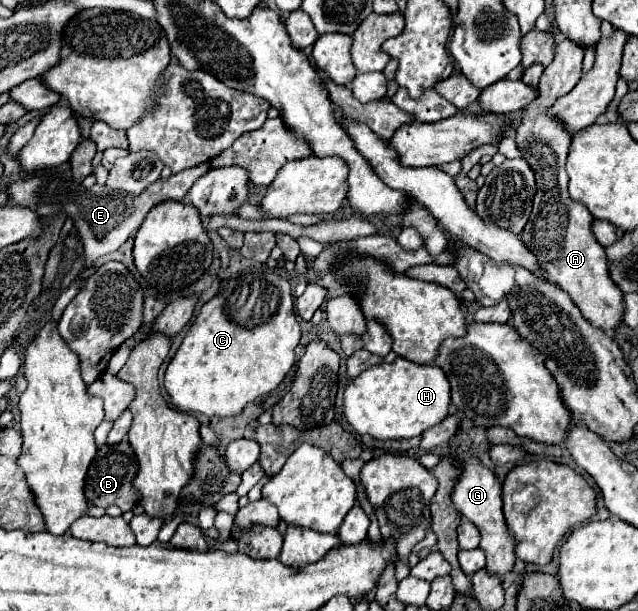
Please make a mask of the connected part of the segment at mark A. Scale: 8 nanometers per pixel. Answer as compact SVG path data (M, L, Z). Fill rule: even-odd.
M562 39L556 45L554 61L544 69L540 85L538 85L538 99L520 111L522 123L514 133L516 145L522 157L530 163L534 177L536 177L536 197L532 215L520 233L522 243L530 253L536 255L542 275L562 287L572 301L578 305L582 315L594 325L604 331L616 329L622 323L622 291L614 287L614 281L608 273L608 259L604 247L594 239L594 217L586 207L578 201L570 199L568 195L568 175L564 171L564 163L568 157L568 149L572 143L572 135L566 131L562 121L556 121L548 115L550 107L572 87L580 81L584 51L580 45Z

